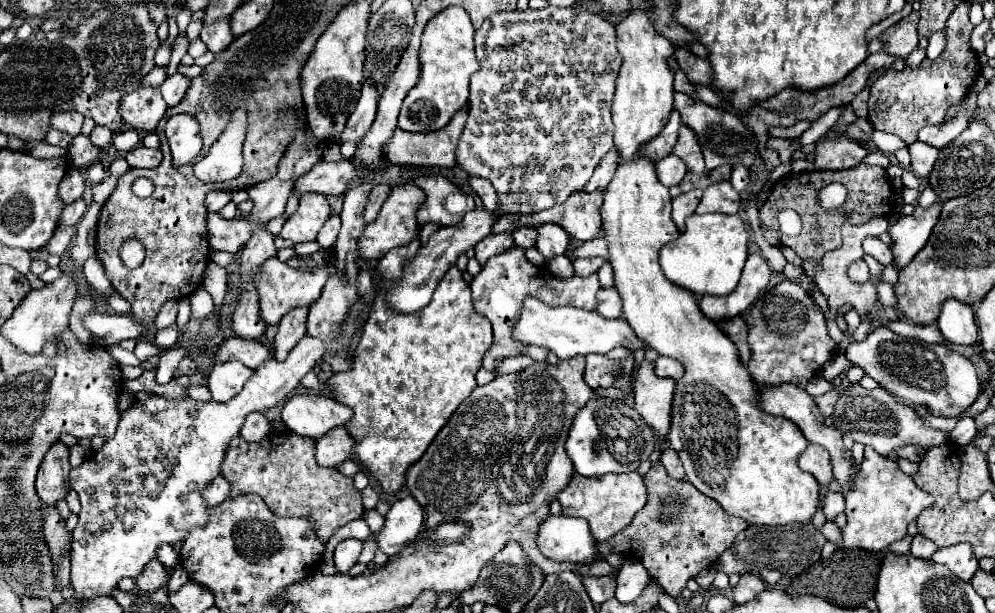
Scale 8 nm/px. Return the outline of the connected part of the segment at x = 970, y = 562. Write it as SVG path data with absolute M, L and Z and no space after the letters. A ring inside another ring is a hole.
M969 544L939 548L931 556L931 560L937 562L937 564L945 564L951 572L955 572L965 582L969 582L973 578L973 574L979 570L979 562L973 556L973 550L969 548Z

